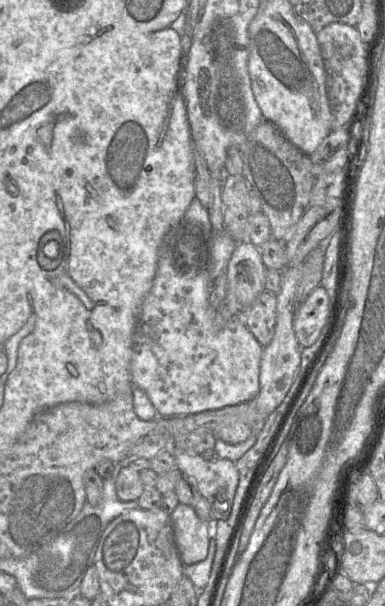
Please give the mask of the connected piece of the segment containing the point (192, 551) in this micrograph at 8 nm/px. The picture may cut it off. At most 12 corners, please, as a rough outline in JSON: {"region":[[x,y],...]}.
{"region":[[179,503],[171,514],[182,563],[203,561],[209,523]]}

